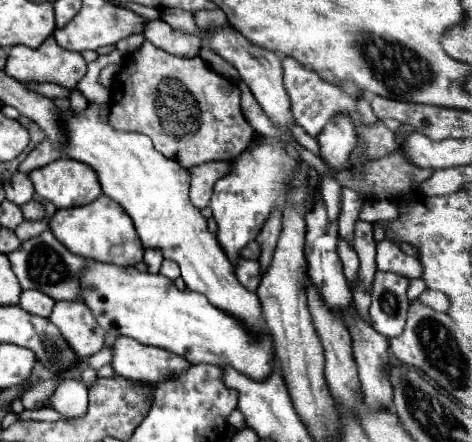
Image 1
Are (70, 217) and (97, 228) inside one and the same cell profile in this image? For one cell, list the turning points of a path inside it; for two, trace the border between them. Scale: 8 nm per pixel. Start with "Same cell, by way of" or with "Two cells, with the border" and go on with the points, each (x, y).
Same cell, by way of (84, 219)

